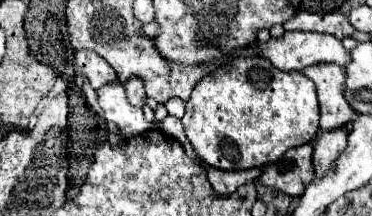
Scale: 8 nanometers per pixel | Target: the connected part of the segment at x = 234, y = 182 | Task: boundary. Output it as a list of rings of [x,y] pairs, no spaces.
[[[205,165],[207,175],[209,175],[209,183],[213,185],[213,189],[219,195],[227,195],[233,193],[235,189],[239,189],[243,183],[253,181],[261,175],[261,169],[247,169],[247,171],[223,171],[223,169],[215,169],[211,165]]]

